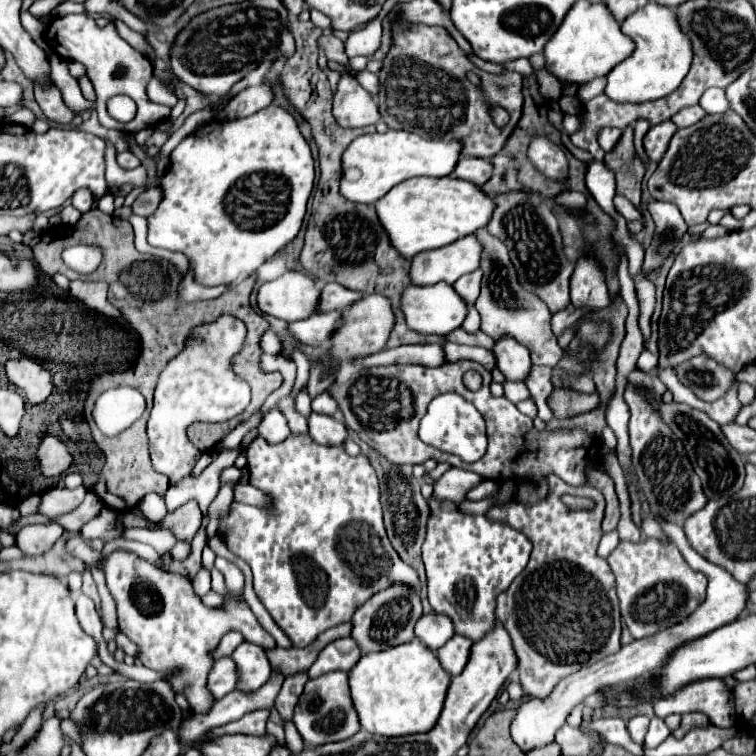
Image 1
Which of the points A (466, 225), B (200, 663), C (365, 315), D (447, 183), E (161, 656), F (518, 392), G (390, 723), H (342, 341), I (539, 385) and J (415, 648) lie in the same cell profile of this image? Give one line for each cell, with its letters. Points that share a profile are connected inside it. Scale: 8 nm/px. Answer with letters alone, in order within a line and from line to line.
A D
B E
C H
F
G J
I

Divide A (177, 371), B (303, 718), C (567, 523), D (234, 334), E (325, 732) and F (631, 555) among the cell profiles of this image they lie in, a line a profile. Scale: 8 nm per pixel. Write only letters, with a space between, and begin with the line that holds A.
A D
B E
C
F

